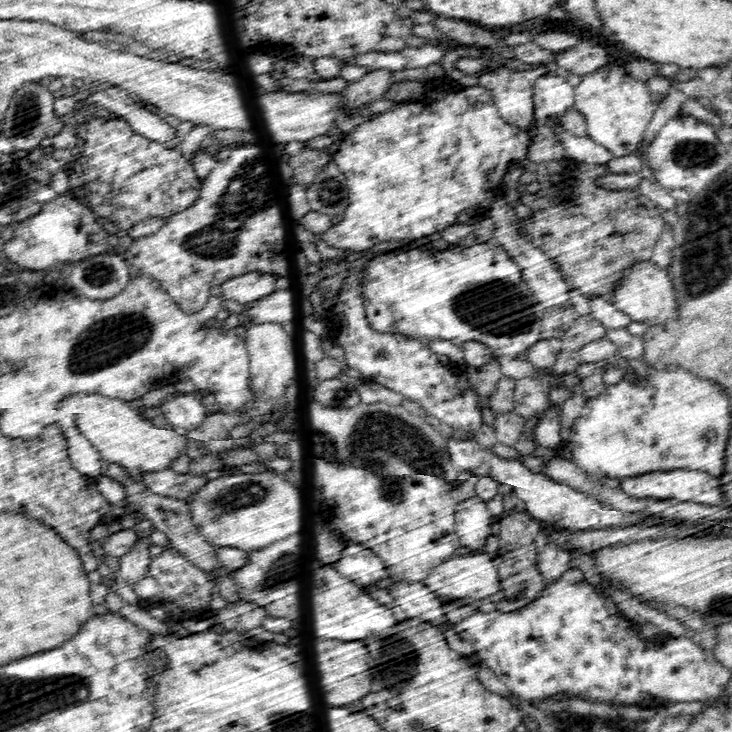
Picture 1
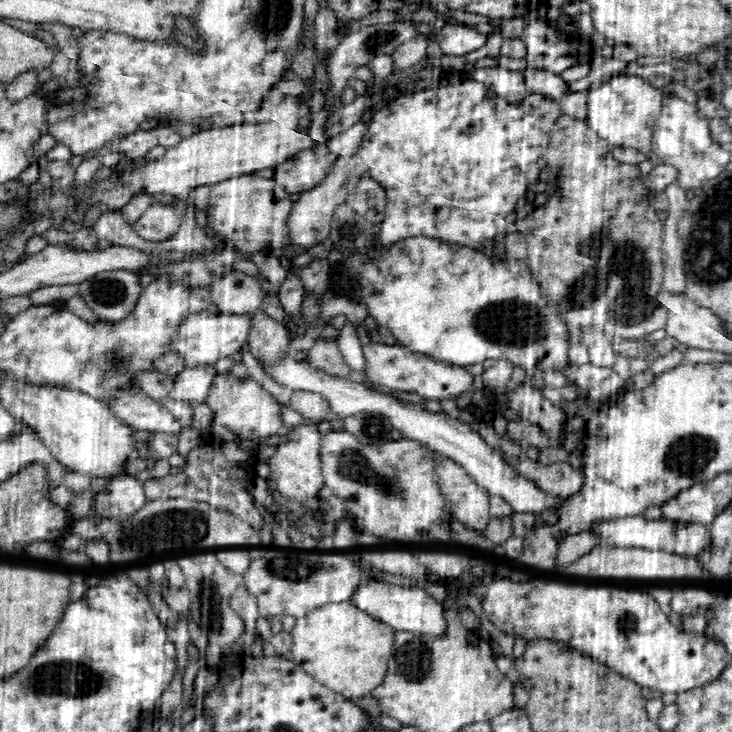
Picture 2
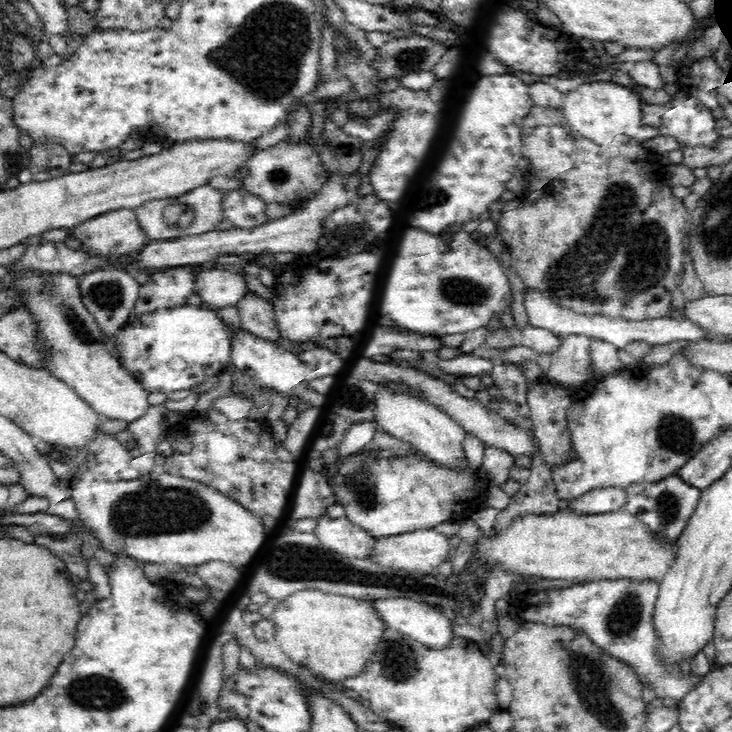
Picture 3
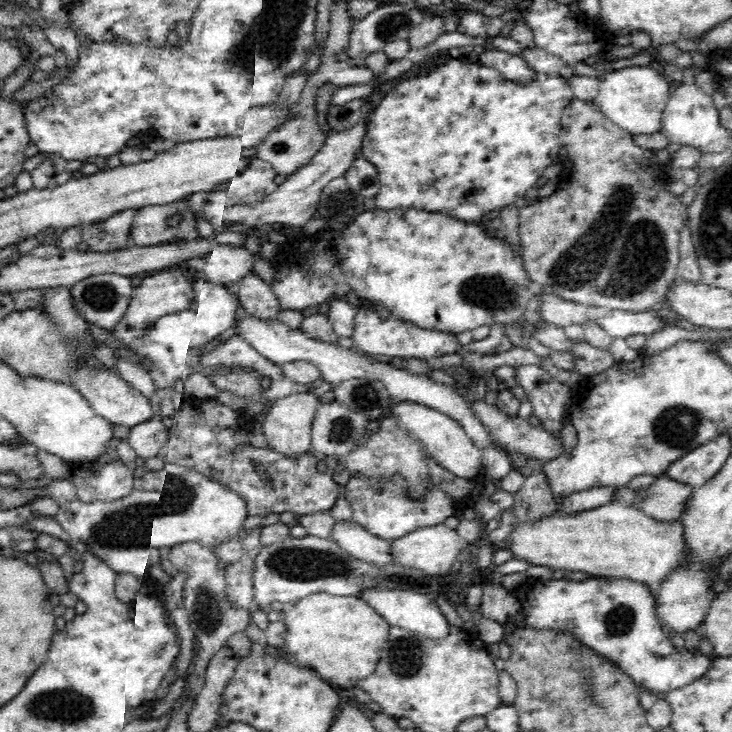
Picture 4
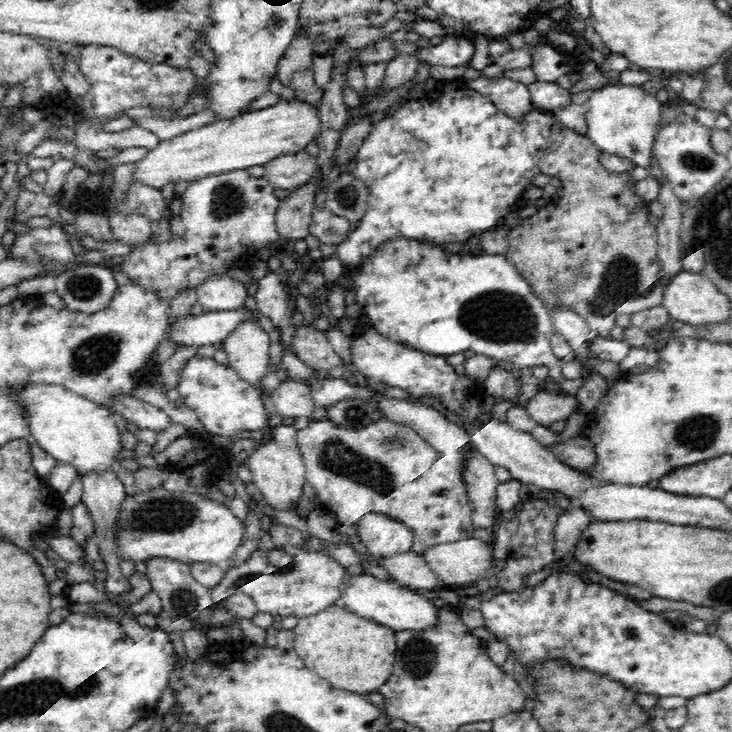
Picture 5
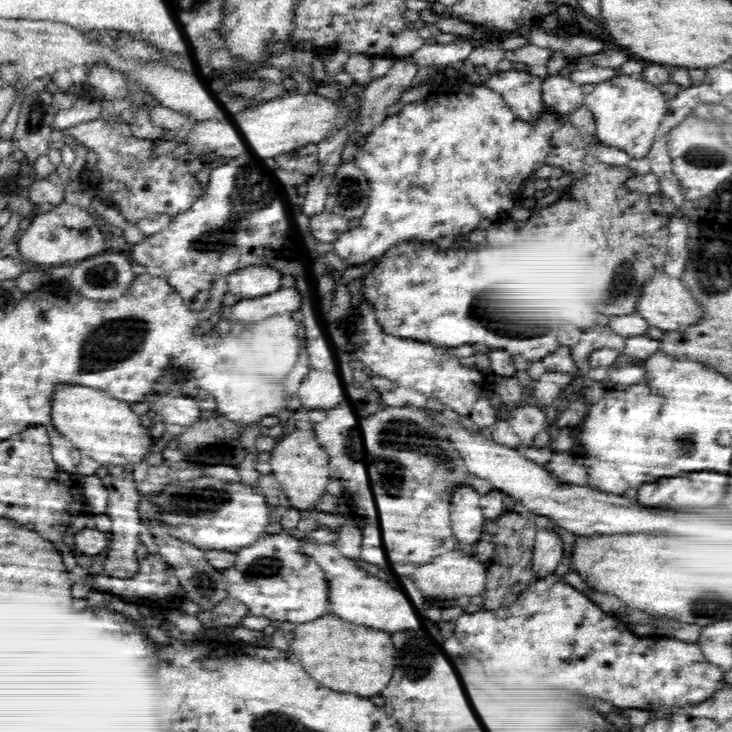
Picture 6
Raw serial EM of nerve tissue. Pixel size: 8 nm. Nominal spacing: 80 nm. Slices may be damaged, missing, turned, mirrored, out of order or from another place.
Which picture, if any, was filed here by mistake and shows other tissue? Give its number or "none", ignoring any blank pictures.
none

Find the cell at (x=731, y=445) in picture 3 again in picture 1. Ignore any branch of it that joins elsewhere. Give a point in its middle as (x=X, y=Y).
(x=698, y=487)

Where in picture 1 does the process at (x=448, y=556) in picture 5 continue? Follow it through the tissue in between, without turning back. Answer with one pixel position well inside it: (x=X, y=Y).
(x=464, y=577)

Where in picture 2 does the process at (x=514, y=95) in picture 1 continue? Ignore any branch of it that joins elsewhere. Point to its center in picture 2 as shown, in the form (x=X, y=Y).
(x=511, y=86)

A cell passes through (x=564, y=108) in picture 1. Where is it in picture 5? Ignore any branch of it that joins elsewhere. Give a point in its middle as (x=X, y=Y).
(x=548, y=97)

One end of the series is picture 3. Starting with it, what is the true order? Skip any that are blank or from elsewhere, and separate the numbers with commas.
3, 4, 2, 5, 6, 1

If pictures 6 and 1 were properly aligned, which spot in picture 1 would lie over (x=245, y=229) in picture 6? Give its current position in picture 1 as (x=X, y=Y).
(x=238, y=231)

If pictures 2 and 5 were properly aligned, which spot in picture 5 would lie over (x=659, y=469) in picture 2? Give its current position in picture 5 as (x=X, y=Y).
(x=663, y=445)

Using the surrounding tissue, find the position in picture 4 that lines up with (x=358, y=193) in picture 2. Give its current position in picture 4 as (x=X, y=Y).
(x=352, y=168)

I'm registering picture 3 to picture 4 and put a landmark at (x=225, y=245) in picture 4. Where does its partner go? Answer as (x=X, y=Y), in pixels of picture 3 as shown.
(x=227, y=274)

